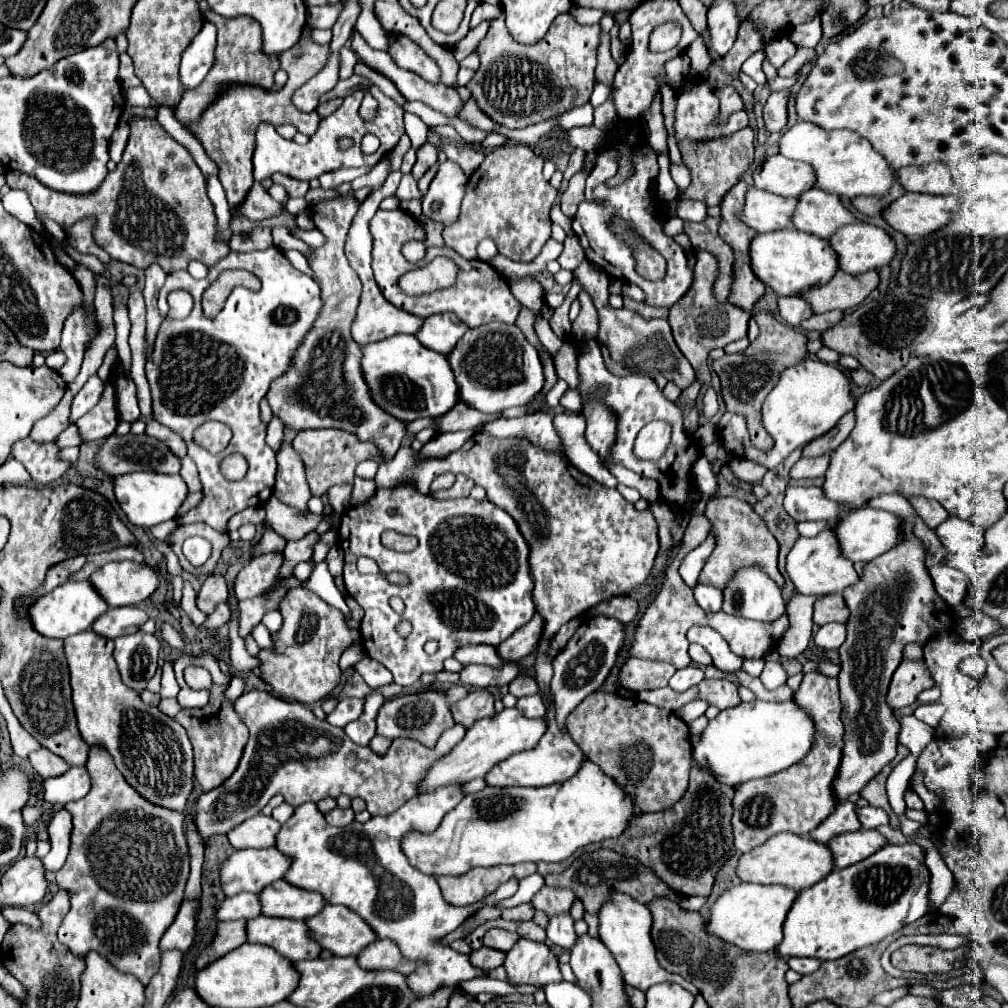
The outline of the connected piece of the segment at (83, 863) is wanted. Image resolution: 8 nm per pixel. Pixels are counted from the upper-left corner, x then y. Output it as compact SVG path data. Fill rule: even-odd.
M89 751L87 771L91 775L91 791L83 799L65 805L65 809L73 817L73 831L71 831L71 847L69 847L67 861L61 867L61 871L57 873L57 887L69 893L71 909L59 927L59 941L81 957L85 957L89 951L97 951L103 957L107 957L119 971L131 973L131 975L139 977L139 981L143 981L143 985L147 985L151 975L155 975L155 971L159 969L159 939L169 929L169 925L173 923L173 919L179 911L179 905L183 901L183 893L185 893L185 883L189 877L189 851L187 851L187 839L185 839L185 831L183 831L185 813L167 811L165 807L155 807L155 805L147 803L143 797L139 797L137 791L131 791L131 787L123 779L123 775L119 775L115 763L111 763L111 755L107 755L107 751Z

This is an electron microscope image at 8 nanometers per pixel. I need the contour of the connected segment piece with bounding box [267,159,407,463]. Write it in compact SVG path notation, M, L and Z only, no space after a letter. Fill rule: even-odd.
M389 159L379 161L369 175L357 177L351 183L351 191L333 199L323 199L315 205L309 205L311 219L315 229L319 229L325 237L325 243L317 249L311 249L307 261L315 273L315 281L321 289L323 307L311 327L311 331L301 341L299 349L295 351L291 367L277 377L269 391L267 401L275 417L281 419L285 427L295 431L301 429L323 429L335 427L357 435L361 441L371 441L379 447L385 463L391 461L401 447L401 439L405 437L407 423L399 423L399 419L391 419L385 411L379 411L371 397L367 397L367 385L363 383L359 371L361 359L361 345L355 345L351 339L351 323L355 319L355 311L359 305L361 283L357 273L351 269L345 257L345 239L353 217L357 215L359 201L355 199L355 191L361 187L379 187L389 173Z

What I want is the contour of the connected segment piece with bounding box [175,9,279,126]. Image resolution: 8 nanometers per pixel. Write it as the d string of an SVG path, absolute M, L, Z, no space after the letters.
M209 9L207 19L211 23L215 23L215 27L217 27L217 51L215 51L217 63L197 89L191 89L185 93L185 97L182 97L177 109L175 109L175 117L181 124L184 122L183 126L189 126L199 119L201 111L205 107L209 107L209 103L215 99L215 95L221 91L223 85L227 85L227 83L249 83L249 85L259 85L263 89L271 89L273 87L273 75L279 69L277 55L267 57L267 55L259 53L259 47L261 47L261 25L259 25L259 21L255 21L247 15L225 19L225 17L217 15L213 9Z

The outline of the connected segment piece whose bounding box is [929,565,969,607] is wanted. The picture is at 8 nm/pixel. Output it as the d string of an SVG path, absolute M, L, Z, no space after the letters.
M939 565L939 567L931 567L929 573L933 577L937 593L943 597L945 603L949 603L951 607L965 603L969 595L969 587L957 587L957 571L949 569L947 565Z

